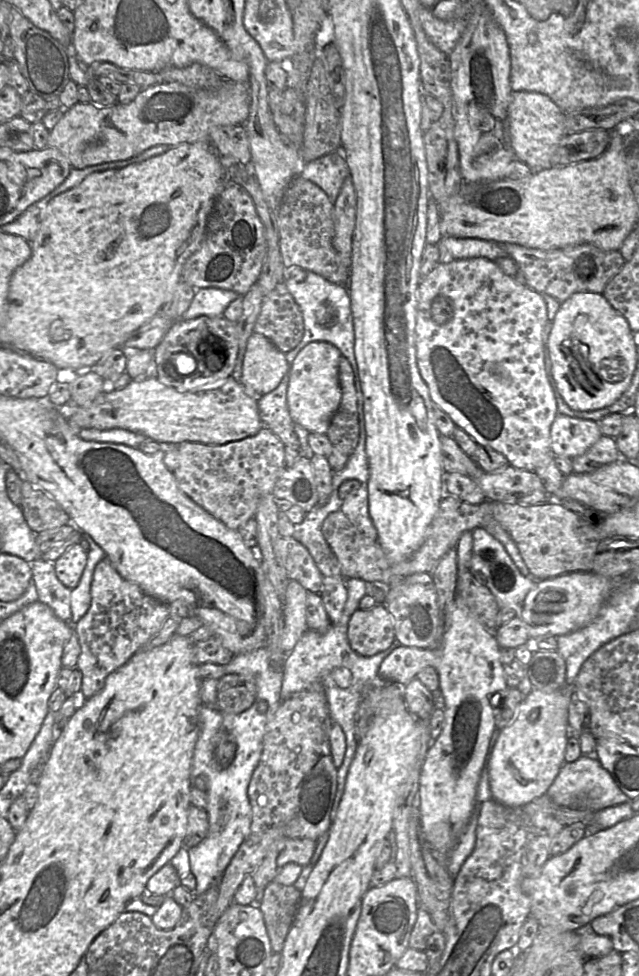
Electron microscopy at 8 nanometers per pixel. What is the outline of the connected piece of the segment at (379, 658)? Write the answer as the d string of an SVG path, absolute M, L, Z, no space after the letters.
M346 578L347 600L341 620L337 624L331 624L324 634L307 629L293 650L288 653L283 667L281 701L295 692L323 689L331 718L340 725L345 734L346 751L343 762L337 770L337 791L331 809L331 821L336 817L344 793L348 770L357 748L355 713L368 688L373 687L374 684L390 682L379 677L379 667L383 660L400 645L395 641L386 650L369 657L361 656L351 648L347 636L348 623L351 615L359 609L360 600L367 594L366 585L366 582L361 579Z

